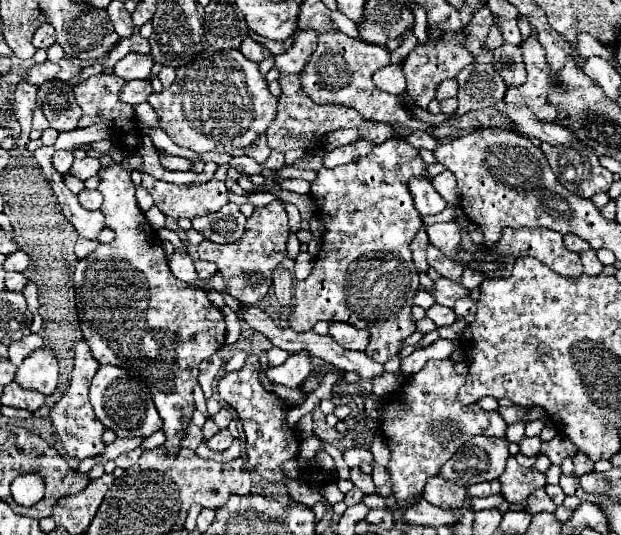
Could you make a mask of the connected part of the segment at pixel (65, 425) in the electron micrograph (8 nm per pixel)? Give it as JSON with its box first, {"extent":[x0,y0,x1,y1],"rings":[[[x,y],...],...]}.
{"extent":[50,340,104,460],"rings":[[[80,340],[76,344],[76,356],[74,356],[74,372],[72,372],[72,382],[70,382],[70,388],[68,392],[64,394],[64,398],[52,408],[50,412],[50,418],[52,418],[52,426],[56,430],[56,436],[64,442],[64,448],[68,452],[70,458],[74,460],[84,460],[84,458],[92,458],[96,454],[100,454],[104,450],[104,444],[102,444],[102,432],[104,432],[104,426],[102,422],[94,416],[94,410],[92,410],[92,404],[88,400],[88,388],[90,388],[90,380],[94,378],[96,370],[100,368],[100,364],[96,362],[96,358],[92,356],[88,344],[84,340]]]}

